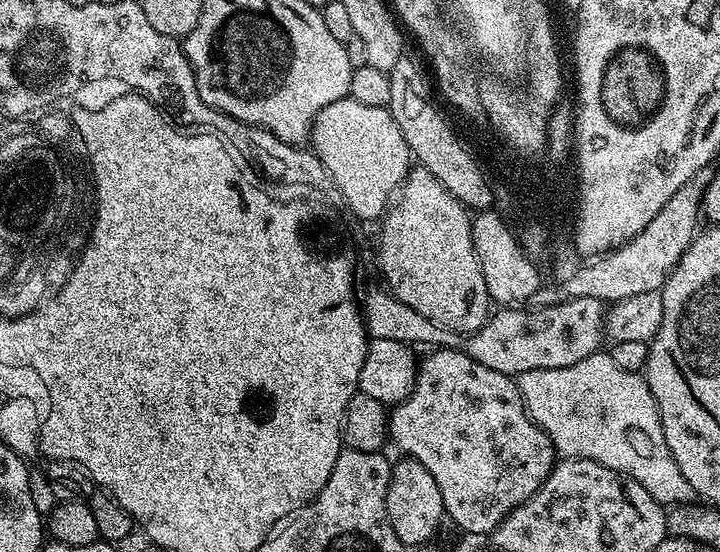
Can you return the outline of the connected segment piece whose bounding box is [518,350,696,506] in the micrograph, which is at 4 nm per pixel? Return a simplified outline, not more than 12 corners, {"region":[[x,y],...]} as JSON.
{"region":[[601,350],[518,378],[561,457],[695,499],[647,379]]}

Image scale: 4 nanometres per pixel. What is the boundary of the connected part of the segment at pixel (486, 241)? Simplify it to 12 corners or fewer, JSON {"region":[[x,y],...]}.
{"region":[[499,211],[472,216],[489,301],[520,306],[542,272]]}

